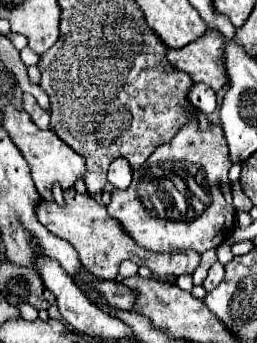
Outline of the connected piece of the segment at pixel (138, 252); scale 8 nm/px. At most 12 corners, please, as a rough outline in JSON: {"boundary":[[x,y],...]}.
{"boundary":[[87,193],[39,199],[37,219],[83,267],[115,279],[129,259],[157,277],[193,275],[195,251],[153,253]]}

